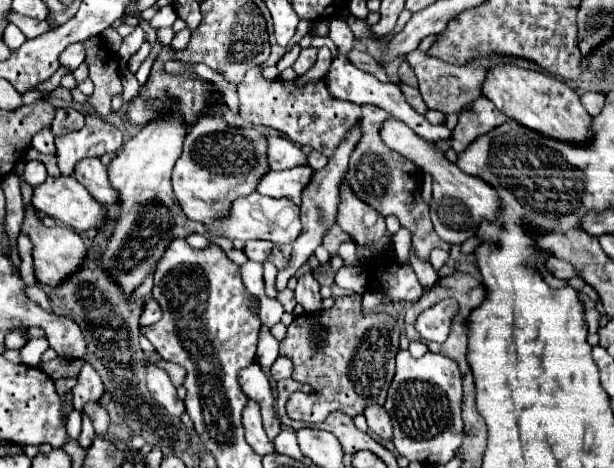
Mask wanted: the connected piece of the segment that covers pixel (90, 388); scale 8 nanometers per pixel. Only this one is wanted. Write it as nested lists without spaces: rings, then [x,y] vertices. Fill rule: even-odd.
[[[83,363],[77,375],[77,385],[73,387],[73,407],[81,411],[87,401],[99,401],[101,395],[103,395],[101,377],[89,363]]]

